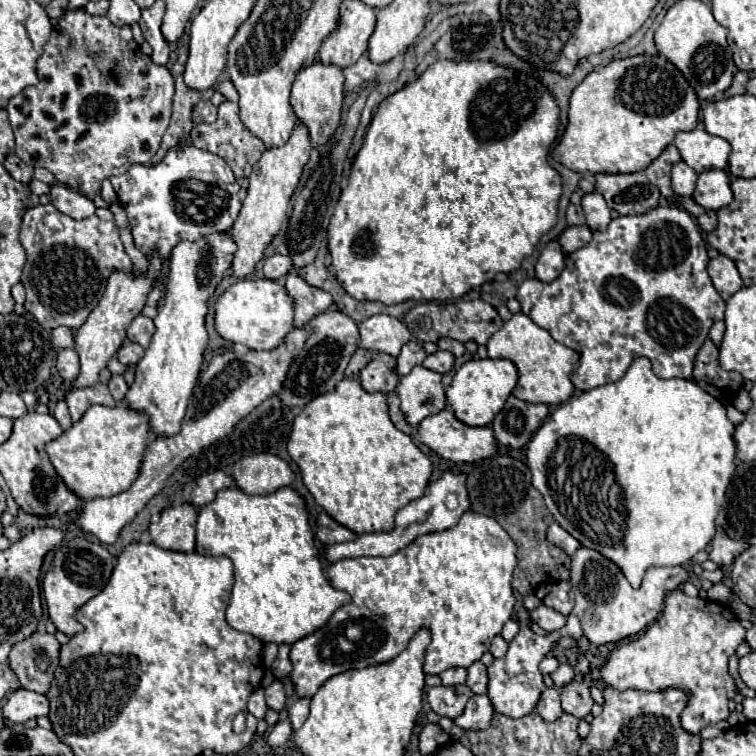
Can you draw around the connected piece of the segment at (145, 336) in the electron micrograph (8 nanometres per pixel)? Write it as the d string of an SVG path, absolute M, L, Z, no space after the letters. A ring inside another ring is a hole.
M139 314L139 316L131 322L131 326L127 328L127 338L129 338L131 342L141 344L143 348L149 346L153 334L155 334L155 324L153 324L153 320L151 320L151 318L145 318L145 316L141 316L141 314Z

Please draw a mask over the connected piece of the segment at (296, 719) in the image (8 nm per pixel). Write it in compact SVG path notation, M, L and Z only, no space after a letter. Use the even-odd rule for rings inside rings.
M299 698L289 710L289 720L293 724L293 730L299 730L307 720L307 716L309 716L309 698Z

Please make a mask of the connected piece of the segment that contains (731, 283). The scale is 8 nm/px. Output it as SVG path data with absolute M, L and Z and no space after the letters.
M717 256L717 258L709 260L709 276L723 300L729 300L737 290L743 288L743 280L741 280L733 260L727 256Z

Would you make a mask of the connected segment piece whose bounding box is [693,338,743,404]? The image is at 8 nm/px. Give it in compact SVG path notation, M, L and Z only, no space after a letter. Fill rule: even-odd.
M709 338L697 354L693 380L723 404L731 404L743 386L743 376L739 372L727 372L719 366L719 350Z

